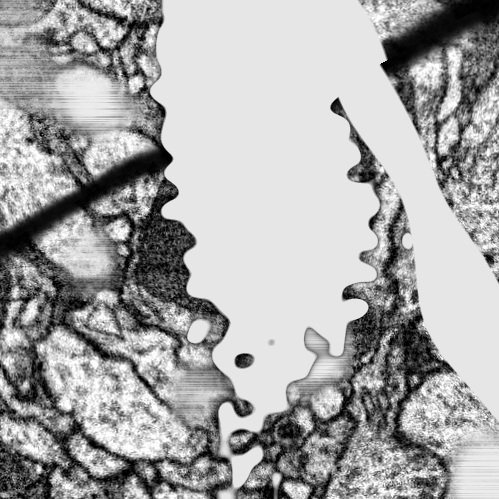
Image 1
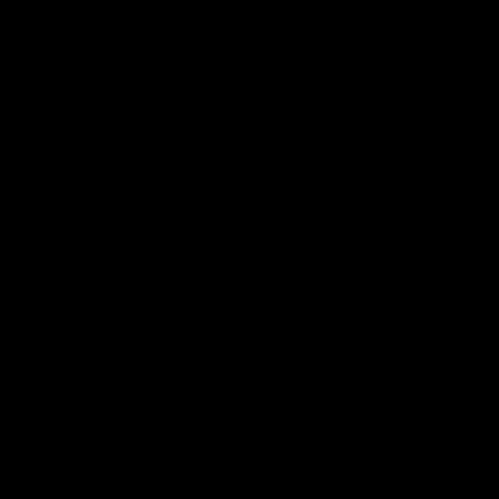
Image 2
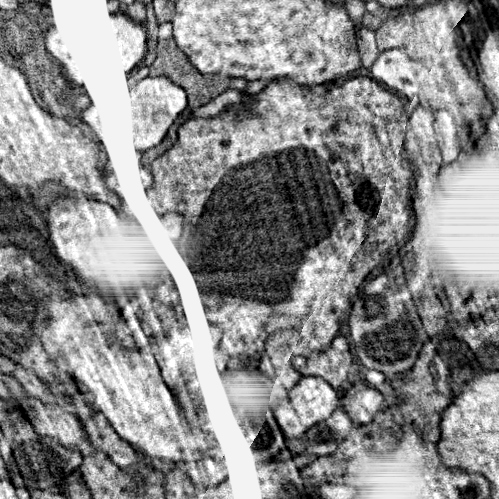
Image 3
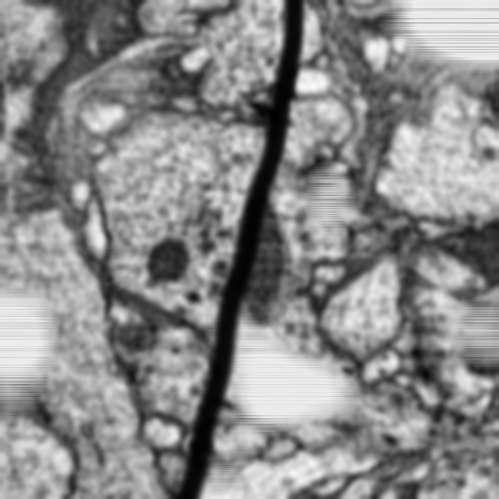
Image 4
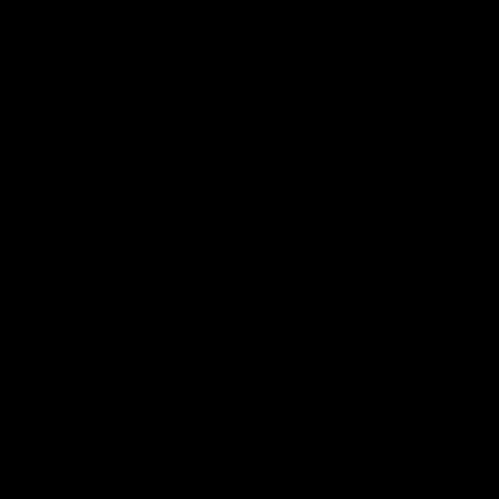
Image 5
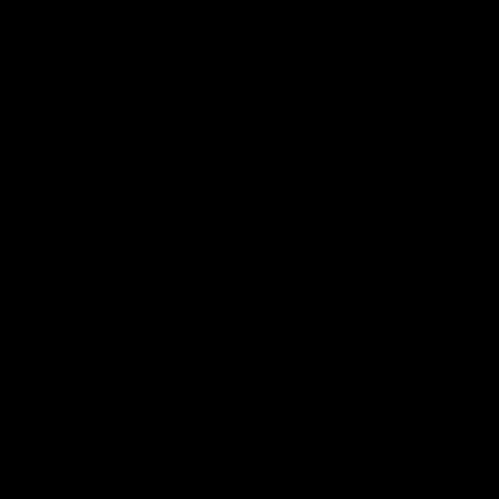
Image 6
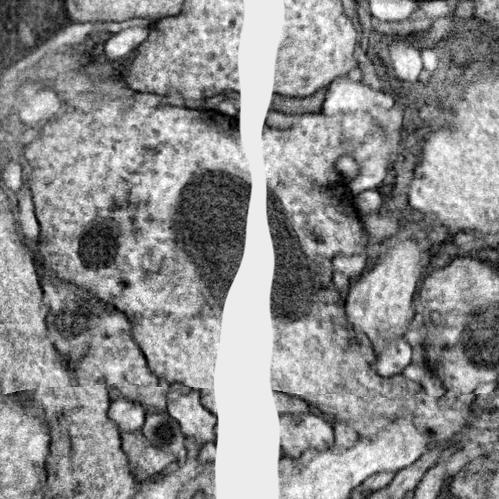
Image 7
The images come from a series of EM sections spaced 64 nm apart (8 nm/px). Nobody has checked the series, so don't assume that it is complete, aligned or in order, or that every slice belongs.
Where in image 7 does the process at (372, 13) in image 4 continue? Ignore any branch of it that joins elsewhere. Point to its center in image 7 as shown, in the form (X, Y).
(406, 27)

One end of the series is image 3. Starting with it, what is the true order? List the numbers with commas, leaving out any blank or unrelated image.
3, 1, 7, 4

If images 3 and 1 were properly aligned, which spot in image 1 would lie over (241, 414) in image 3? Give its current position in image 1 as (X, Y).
(206, 418)

